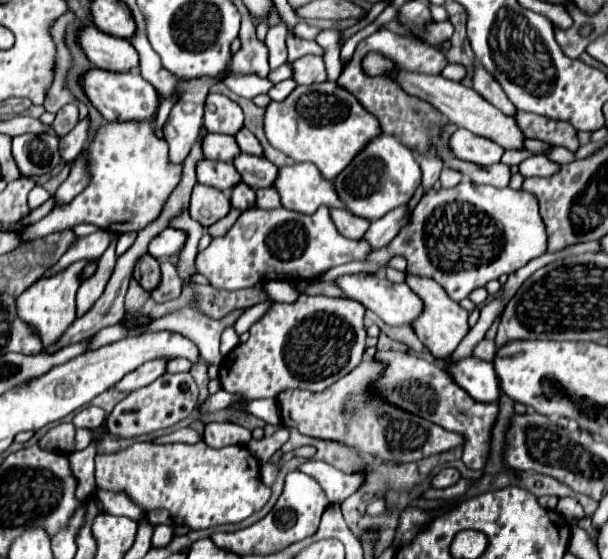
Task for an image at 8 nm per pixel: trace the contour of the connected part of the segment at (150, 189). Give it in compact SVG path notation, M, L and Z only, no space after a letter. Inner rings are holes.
M105 121L87 147L87 169L91 169L91 181L85 191L79 193L71 205L53 209L41 221L23 229L19 235L21 241L27 243L55 231L71 229L79 223L91 223L117 234L145 229L161 215L165 201L181 183L183 165L171 163L167 151L167 141L153 133L149 121ZM137 169L143 169L143 177L139 177Z

